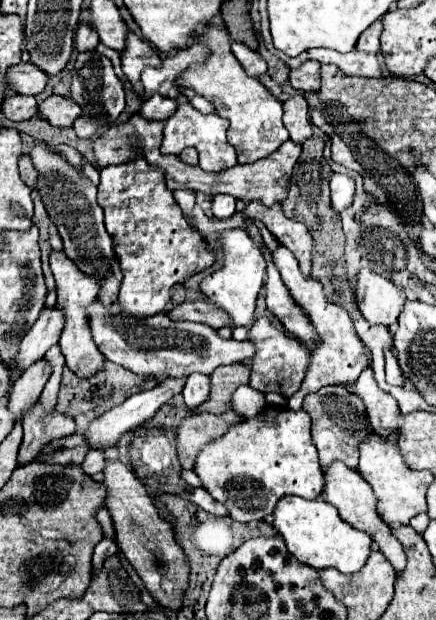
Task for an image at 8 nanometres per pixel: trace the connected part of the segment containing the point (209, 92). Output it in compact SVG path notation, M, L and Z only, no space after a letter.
M208 22L208 26L204 26L194 40L208 48L208 56L202 64L190 64L176 78L176 84L196 90L200 96L214 104L218 116L230 120L228 142L236 148L240 164L262 160L274 150L278 150L280 144L290 138L286 126L282 124L282 102L274 98L260 84L260 80L246 76L244 68L230 52L230 36L224 28L218 28L216 24Z

